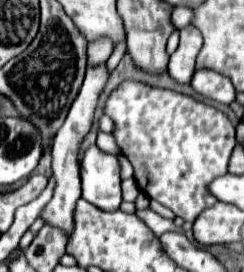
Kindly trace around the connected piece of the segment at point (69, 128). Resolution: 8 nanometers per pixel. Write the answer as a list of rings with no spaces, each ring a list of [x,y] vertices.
[[[107,63],[101,65],[87,65],[87,75],[83,81],[83,87],[77,95],[77,99],[71,105],[71,111],[65,119],[65,125],[61,127],[61,131],[57,133],[55,141],[53,141],[53,153],[51,153],[51,169],[57,177],[57,187],[53,193],[53,199],[43,207],[41,215],[45,219],[45,223],[51,223],[55,227],[65,229],[67,233],[73,229],[73,211],[75,211],[75,203],[81,197],[81,147],[85,137],[91,131],[93,125],[93,117],[95,117],[95,109],[99,103],[99,97],[107,85],[109,79],[109,71],[107,71]]]

